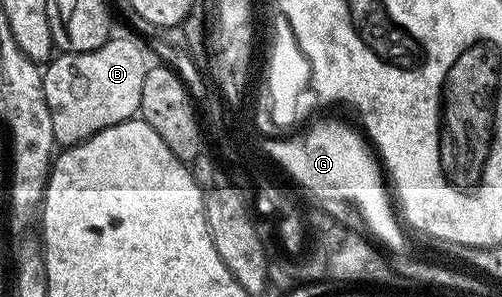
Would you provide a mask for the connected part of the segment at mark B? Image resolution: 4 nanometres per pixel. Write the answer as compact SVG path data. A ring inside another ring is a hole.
M116 38L103 43L95 52L62 53L62 58L59 59L60 57L58 57L48 67L50 70L44 71L45 98L47 108L50 109L54 140L58 147L78 146L81 142L94 138L101 130L111 128L120 122L130 121L140 111L141 97L143 96L143 76L147 69L145 54L135 43L128 42L125 38Z

